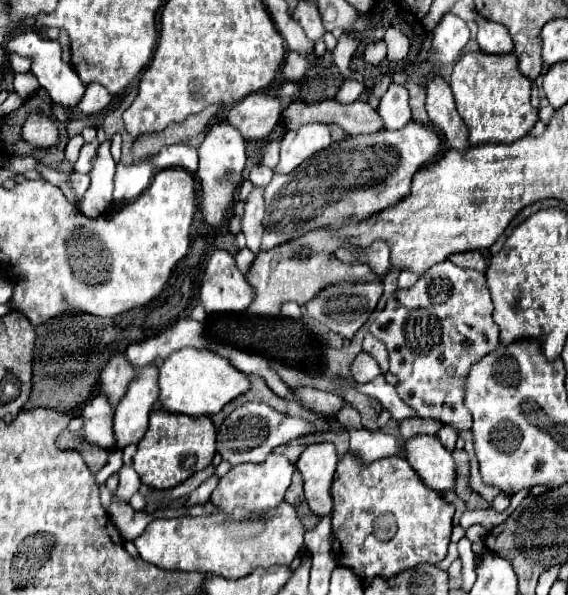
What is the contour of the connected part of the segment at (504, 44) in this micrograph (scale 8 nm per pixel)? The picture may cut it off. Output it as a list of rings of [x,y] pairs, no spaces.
[[[476,17],[478,23],[478,45],[484,53],[510,53],[514,43],[508,29],[500,23],[486,21],[484,17]]]

